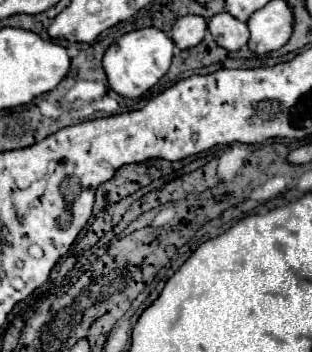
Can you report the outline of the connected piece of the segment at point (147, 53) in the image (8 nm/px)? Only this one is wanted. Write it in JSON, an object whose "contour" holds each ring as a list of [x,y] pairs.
{"contour":[[[145,27],[145,29],[135,29],[125,33],[103,55],[103,69],[107,73],[109,85],[123,97],[129,99],[141,97],[169,71],[173,51],[175,51],[173,39],[157,27]]]}

